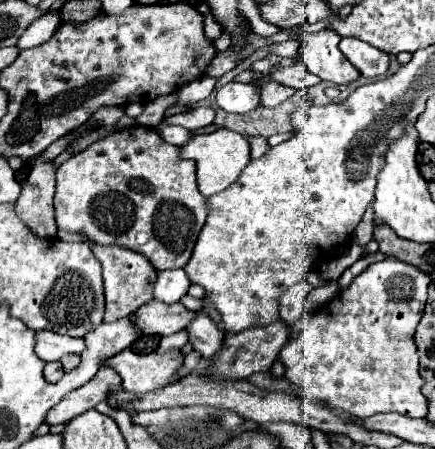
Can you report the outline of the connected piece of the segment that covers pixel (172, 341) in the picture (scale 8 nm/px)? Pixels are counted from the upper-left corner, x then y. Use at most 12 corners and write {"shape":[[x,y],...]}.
{"shape":[[187,332],[177,334],[161,338],[157,350],[181,348],[189,342]]}

